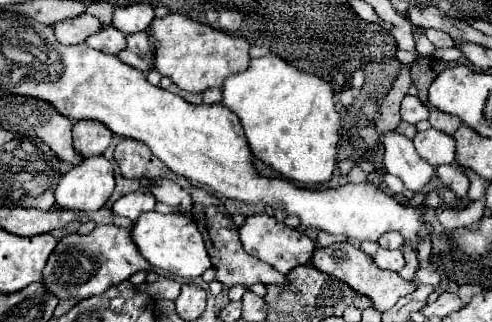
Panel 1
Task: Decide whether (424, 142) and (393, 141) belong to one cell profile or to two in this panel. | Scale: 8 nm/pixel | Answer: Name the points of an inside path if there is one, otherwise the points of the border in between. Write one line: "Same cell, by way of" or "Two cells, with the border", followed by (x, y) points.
Two cells, with the border (412, 139), (416, 151), (419, 153), (419, 156), (421, 156), (423, 160), (426, 160), (429, 164), (431, 164), (431, 166), (436, 167)

